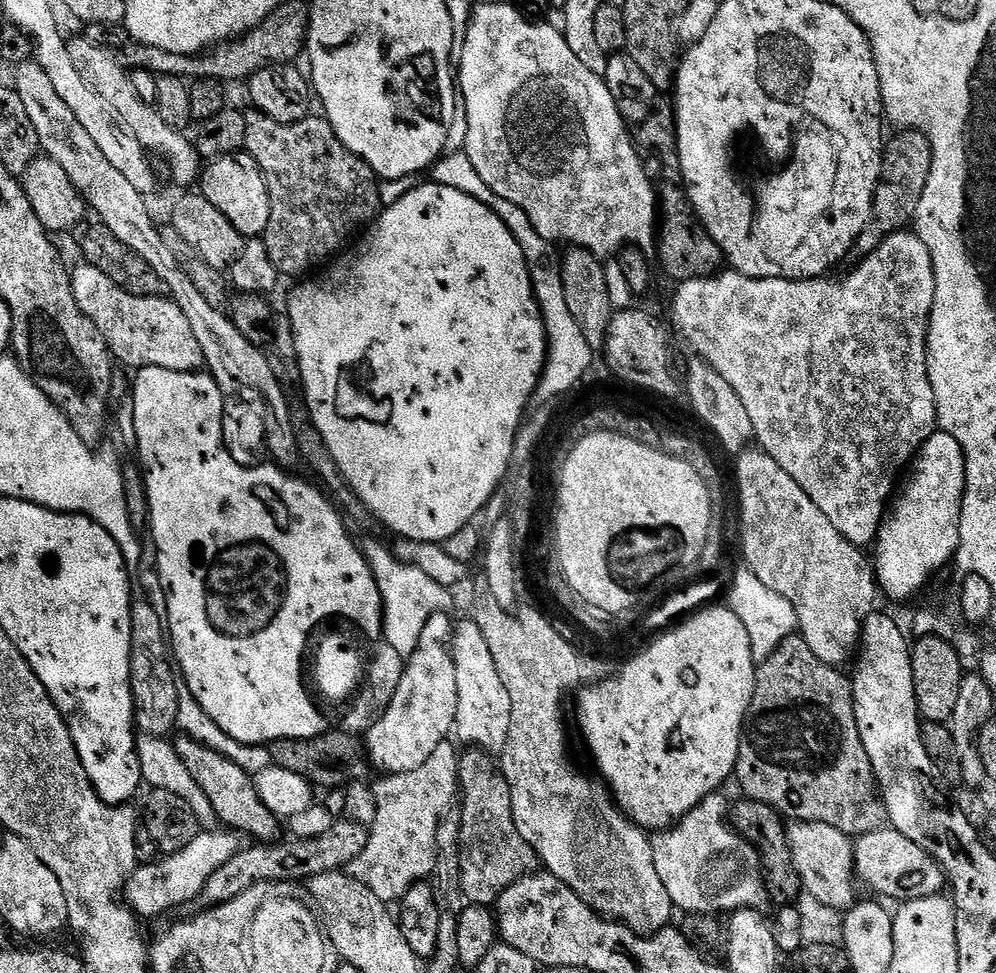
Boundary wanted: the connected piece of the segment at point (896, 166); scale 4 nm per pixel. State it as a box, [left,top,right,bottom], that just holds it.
[854,130,932,254]

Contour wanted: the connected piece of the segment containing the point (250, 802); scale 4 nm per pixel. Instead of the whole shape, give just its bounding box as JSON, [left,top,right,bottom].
[174,735,278,842]

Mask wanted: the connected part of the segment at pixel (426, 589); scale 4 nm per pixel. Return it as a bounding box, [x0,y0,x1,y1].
[358,536,453,660]

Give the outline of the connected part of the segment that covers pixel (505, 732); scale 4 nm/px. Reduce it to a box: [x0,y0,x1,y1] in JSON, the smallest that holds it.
[450,618,510,754]

